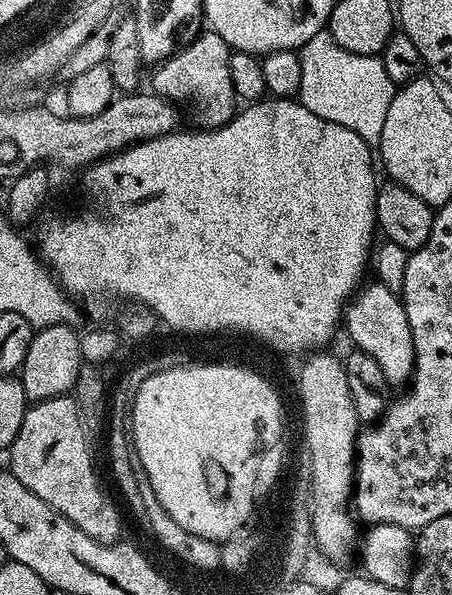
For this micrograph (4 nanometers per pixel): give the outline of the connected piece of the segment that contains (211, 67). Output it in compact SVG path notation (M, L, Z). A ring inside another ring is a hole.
M212 28L206 29L206 34L193 38L189 43L174 52L164 62L156 63L153 74L152 93L172 100L174 103L190 102L195 109L201 110L210 127L221 126L230 122L235 113L235 95L231 82L231 68L229 67L230 46L223 36Z

